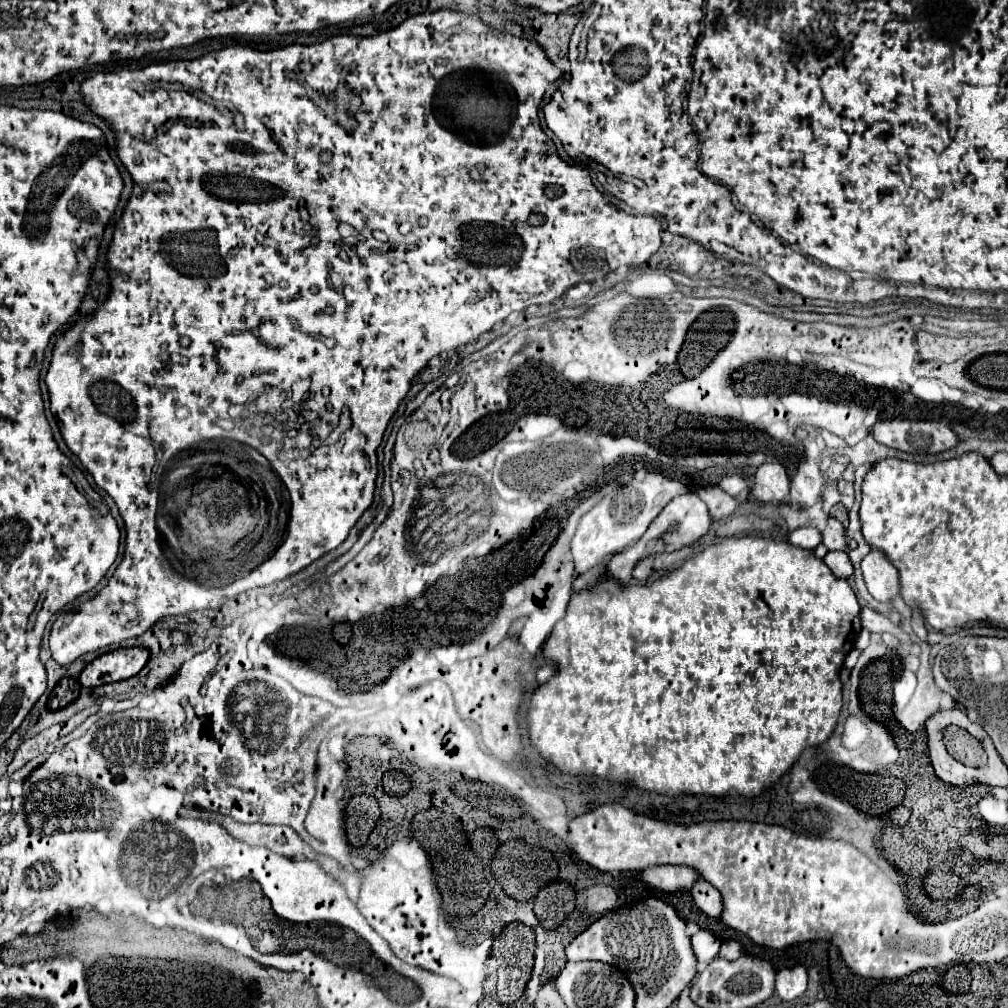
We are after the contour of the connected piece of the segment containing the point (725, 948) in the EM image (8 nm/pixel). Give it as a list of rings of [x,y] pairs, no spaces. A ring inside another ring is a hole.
[[[737,940],[724,941],[720,947],[720,957],[738,959],[743,954],[743,948]]]

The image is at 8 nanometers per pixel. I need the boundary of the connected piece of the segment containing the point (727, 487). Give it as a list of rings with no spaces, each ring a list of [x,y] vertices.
[[[730,475],[730,477],[720,479],[718,487],[732,497],[742,497],[748,493],[748,479],[744,479],[742,475]]]

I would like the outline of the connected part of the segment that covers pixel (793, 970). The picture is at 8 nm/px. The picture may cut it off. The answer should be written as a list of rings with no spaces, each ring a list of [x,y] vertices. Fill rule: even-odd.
[[[802,965],[788,967],[776,975],[776,993],[782,1001],[794,1001],[806,991],[806,969]]]

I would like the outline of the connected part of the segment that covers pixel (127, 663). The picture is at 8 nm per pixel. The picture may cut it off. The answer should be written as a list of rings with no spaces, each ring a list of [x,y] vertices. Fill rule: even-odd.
[[[122,647],[104,653],[84,667],[80,673],[80,683],[84,687],[98,687],[134,677],[146,665],[148,657],[150,651],[146,651],[146,647]]]

